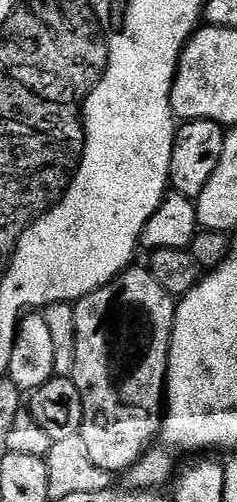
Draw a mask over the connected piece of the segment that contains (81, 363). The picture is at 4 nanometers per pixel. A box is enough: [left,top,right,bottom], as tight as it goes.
[71,265,177,473]

